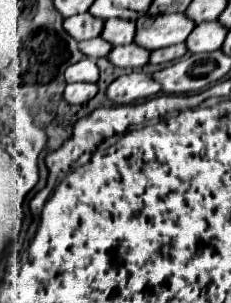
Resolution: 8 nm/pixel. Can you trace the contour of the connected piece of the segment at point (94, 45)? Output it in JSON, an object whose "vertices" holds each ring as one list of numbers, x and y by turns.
{"vertices":[[96,37,96,39,88,39,88,41,80,41,80,51,92,59,100,59,100,57,106,57,110,51,112,51,112,45,108,41,104,41,102,37]]}

